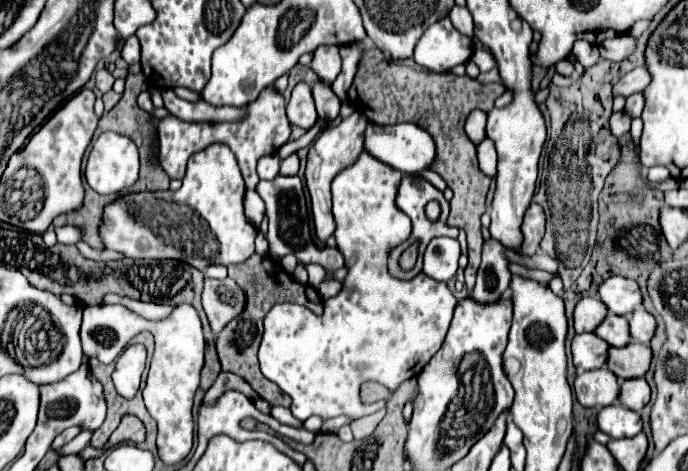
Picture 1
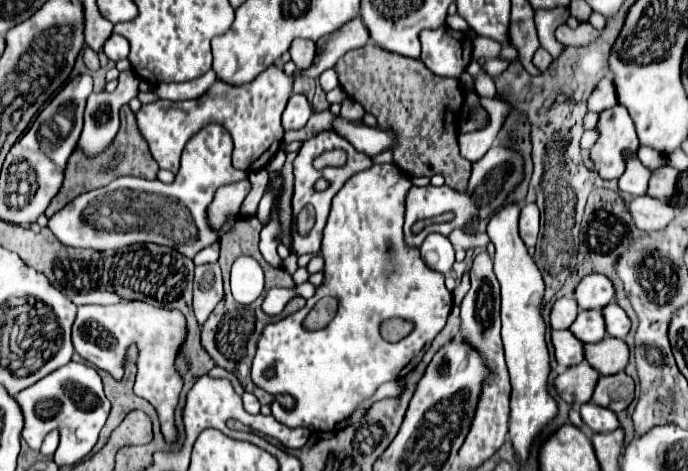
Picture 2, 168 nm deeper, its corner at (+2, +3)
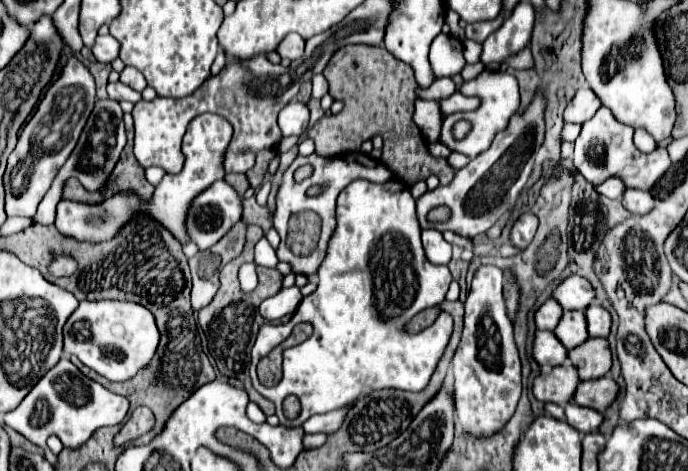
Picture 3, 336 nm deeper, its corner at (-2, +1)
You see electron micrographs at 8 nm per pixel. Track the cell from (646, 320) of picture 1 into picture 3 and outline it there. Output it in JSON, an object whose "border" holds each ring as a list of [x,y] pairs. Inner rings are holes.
{"border":[[[598,302],[590,304],[588,310],[586,310],[586,320],[588,320],[588,332],[590,332],[592,338],[594,336],[600,336],[600,338],[608,338],[610,336],[612,316],[602,304],[598,304]]]}

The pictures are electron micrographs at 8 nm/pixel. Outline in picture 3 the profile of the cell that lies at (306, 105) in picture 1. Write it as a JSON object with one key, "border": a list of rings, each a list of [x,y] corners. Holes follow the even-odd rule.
{"border":[[[292,100],[286,104],[278,116],[278,126],[282,130],[282,136],[300,136],[308,130],[310,110],[304,102]]]}

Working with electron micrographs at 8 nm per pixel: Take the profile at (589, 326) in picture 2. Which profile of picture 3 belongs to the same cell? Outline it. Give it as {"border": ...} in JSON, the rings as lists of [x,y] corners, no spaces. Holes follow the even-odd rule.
{"border":[[[564,312],[560,324],[556,326],[554,334],[558,336],[558,340],[572,350],[574,346],[580,346],[582,342],[586,342],[590,336],[586,332],[586,318],[584,312]]]}

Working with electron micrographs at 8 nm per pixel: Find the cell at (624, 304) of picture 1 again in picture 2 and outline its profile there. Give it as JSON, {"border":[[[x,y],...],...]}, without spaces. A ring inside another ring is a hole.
{"border":[[[590,274],[578,282],[574,290],[574,298],[578,308],[582,310],[600,310],[602,304],[614,300],[614,288],[606,276]]]}

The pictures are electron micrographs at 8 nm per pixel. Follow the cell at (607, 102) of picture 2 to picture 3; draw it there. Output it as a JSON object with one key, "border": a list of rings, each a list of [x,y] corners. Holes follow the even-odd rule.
{"border":[[[584,86],[576,92],[576,96],[566,106],[564,120],[584,124],[592,114],[598,112],[600,106],[602,106],[602,102],[598,102],[598,96],[594,94],[594,90],[590,90],[590,86]]]}

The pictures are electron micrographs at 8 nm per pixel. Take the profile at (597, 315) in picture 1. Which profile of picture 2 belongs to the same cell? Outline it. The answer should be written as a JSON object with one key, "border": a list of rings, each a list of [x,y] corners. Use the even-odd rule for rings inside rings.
{"border":[[[562,296],[560,300],[554,302],[554,306],[550,310],[550,328],[552,330],[566,330],[574,322],[576,314],[578,314],[578,306],[574,304],[574,298]]]}

